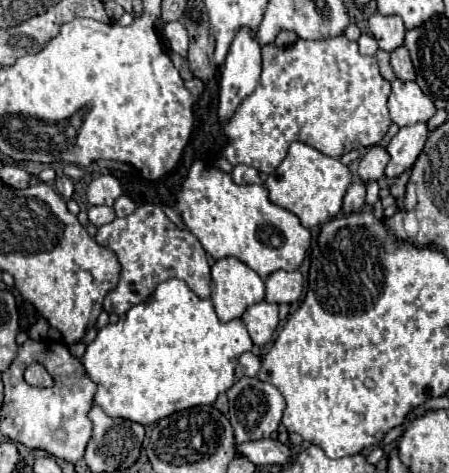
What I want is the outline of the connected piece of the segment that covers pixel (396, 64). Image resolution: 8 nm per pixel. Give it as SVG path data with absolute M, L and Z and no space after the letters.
M404 46L390 52L390 64L392 64L394 74L400 80L414 80L414 66L412 66L410 54L408 54L408 50Z

